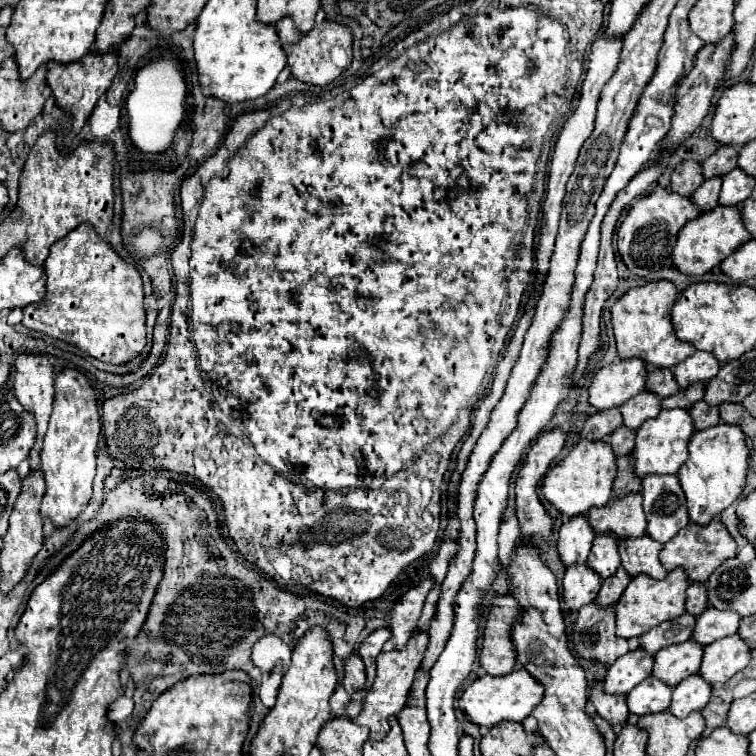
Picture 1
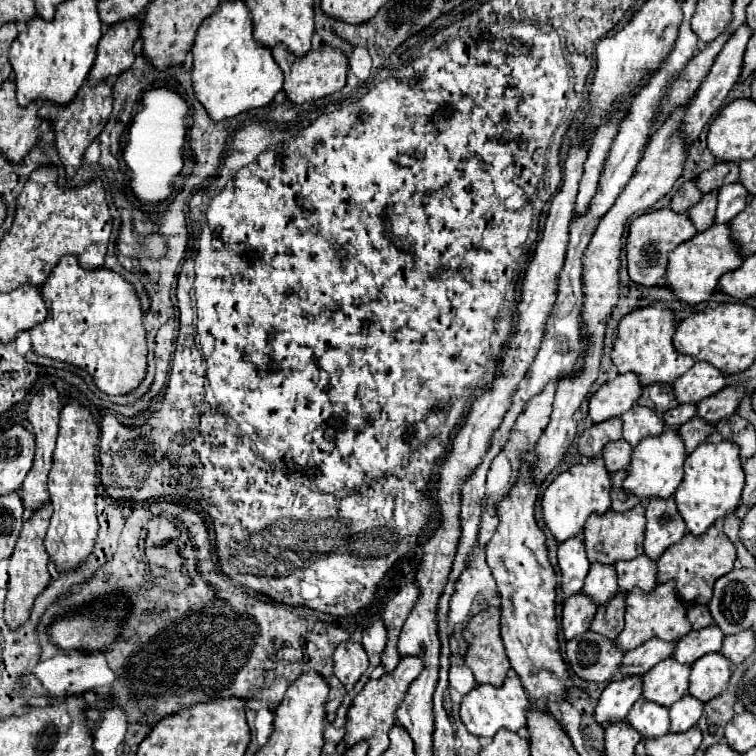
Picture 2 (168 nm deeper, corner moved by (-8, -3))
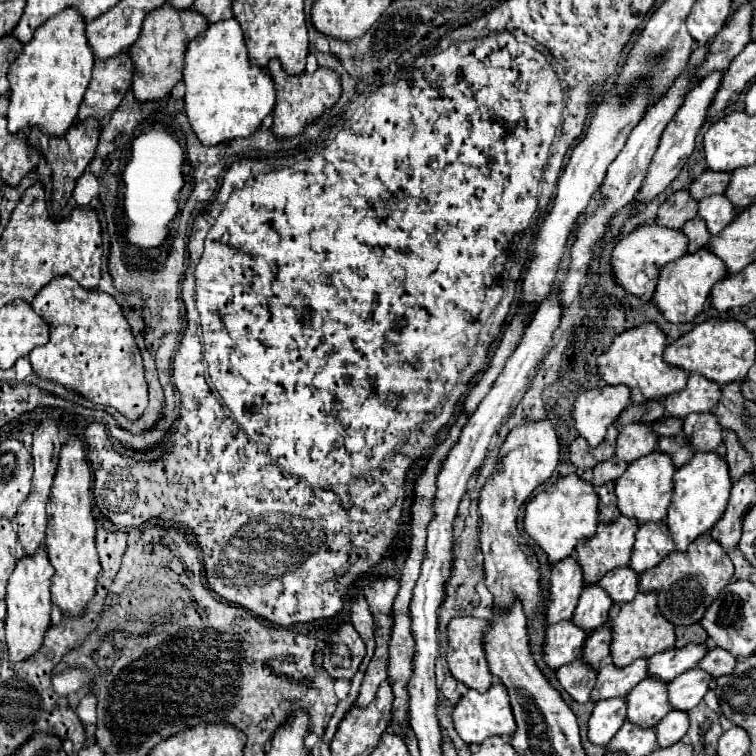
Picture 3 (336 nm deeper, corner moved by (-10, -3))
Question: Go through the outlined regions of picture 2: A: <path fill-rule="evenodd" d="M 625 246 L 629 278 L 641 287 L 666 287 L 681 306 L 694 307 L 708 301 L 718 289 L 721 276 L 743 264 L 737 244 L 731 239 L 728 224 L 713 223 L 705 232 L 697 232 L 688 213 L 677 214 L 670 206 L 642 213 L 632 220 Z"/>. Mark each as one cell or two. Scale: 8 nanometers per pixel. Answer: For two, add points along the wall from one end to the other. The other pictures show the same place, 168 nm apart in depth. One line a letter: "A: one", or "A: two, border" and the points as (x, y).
A: two, border (697, 233), (687, 241), (677, 245), (667, 255), (665, 286)

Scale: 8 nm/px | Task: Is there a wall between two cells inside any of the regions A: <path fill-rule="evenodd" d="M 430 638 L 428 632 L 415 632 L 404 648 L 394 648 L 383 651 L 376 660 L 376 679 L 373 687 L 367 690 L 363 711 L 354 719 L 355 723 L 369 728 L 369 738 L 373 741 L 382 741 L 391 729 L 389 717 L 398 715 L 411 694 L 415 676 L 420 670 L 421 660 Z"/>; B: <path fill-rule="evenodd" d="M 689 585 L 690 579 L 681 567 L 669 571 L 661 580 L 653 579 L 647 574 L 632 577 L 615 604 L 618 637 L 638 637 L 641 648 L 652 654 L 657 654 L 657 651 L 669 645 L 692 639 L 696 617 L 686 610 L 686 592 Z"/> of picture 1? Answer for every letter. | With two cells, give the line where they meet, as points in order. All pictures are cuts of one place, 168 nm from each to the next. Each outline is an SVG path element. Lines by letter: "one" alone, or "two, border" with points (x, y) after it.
A: one
B: two, border (686, 610), (670, 620), (660, 622), (638, 637)

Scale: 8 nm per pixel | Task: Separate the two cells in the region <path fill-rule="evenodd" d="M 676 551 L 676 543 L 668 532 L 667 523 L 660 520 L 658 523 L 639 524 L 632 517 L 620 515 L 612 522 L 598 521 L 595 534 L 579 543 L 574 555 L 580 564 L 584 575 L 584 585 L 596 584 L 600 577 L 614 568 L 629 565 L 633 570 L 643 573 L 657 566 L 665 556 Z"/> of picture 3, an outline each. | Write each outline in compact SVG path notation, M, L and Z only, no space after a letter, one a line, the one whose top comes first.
M620 515L608 523L598 521L595 534L584 539L574 550L574 555L576 555L584 575L584 585L596 584L600 577L605 576L610 570L629 564L639 525L636 519L624 515Z
M643 523L639 525L629 566L643 573L657 566L665 556L676 551L676 543L668 532L667 523Z

